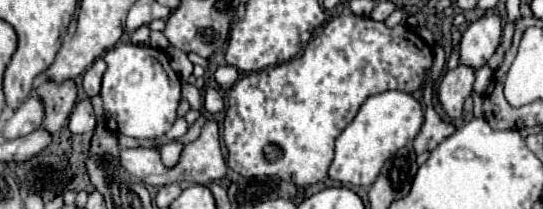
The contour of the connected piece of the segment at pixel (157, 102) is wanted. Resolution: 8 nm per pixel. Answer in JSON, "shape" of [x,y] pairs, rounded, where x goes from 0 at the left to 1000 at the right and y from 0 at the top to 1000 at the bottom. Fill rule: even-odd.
{"shape":[[[217,206],[192,263],[192,292],[199,330],[188,378],[184,464],[192,483],[195,608],[214,646],[250,665],[298,656],[324,579],[331,483],[331,378],[313,321],[309,263],[284,225]]]}

